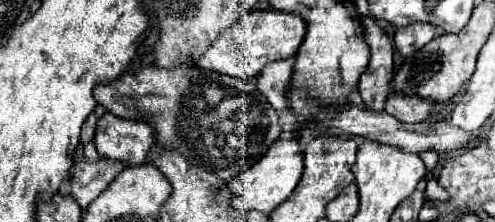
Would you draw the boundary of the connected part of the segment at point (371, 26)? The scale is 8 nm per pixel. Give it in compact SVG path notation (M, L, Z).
M363 17L363 33L367 45L371 47L371 61L367 73L359 79L359 93L363 97L363 105L383 109L383 101L391 91L391 81L395 75L393 43L373 17Z

